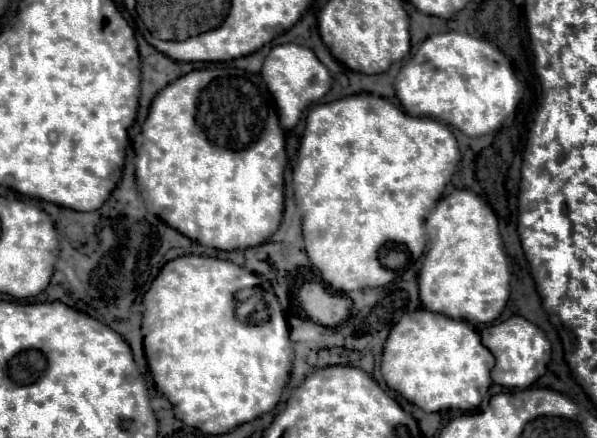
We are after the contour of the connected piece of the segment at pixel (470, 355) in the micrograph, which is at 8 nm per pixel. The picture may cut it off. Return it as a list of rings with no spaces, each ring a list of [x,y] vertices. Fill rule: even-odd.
[[[426,309],[404,315],[392,327],[382,355],[382,375],[388,387],[422,411],[476,409],[490,387],[492,367],[494,357],[470,323],[454,321]]]

